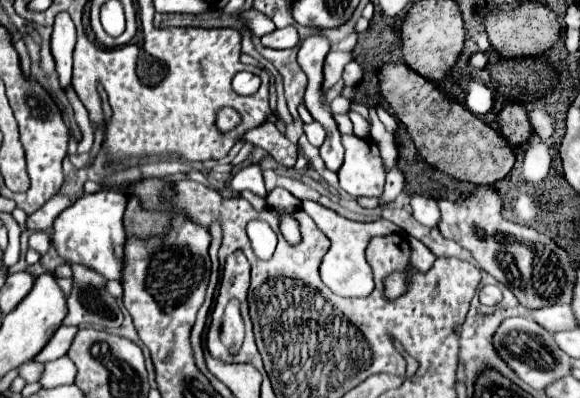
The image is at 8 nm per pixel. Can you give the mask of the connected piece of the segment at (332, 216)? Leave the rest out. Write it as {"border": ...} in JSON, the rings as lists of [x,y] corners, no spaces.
{"border":[[[303,201],[303,211],[317,223],[317,227],[331,239],[331,249],[325,255],[321,263],[321,281],[337,295],[341,297],[367,297],[373,291],[373,273],[369,263],[365,261],[365,247],[373,235],[389,235],[389,233],[401,233],[397,225],[385,219],[377,219],[371,223],[357,223],[351,219],[345,219],[337,215],[333,209],[321,207],[313,201]]]}

